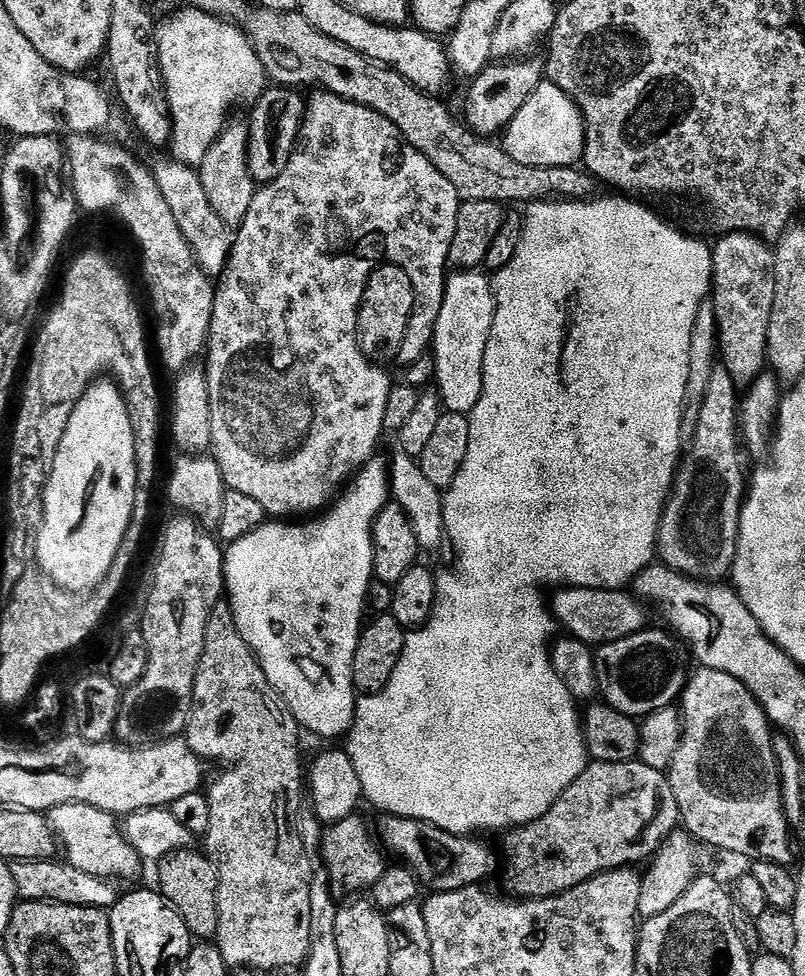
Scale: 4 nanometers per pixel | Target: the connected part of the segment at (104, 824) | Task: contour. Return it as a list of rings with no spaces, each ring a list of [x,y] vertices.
[[[64,803],[54,807],[47,814],[48,826],[55,834],[57,843],[65,852],[65,861],[102,880],[113,881],[116,876],[122,880],[134,880],[142,872],[144,860],[124,837],[119,821],[112,813],[98,810],[84,803]]]

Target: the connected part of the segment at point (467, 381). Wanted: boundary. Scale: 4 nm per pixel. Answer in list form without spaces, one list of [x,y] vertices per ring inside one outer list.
[[[456,270],[445,279],[442,310],[438,314],[438,322],[432,331],[430,348],[436,362],[434,384],[440,387],[438,389],[440,402],[447,411],[470,414],[474,406],[478,406],[478,402],[484,397],[486,346],[490,342],[490,330],[494,326],[495,313],[496,295],[492,292],[491,279],[483,271]]]

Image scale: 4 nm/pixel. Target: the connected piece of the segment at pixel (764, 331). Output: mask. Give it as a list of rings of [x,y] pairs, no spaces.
[[[725,232],[719,237],[716,249],[712,252],[712,268],[710,264],[710,303],[716,307],[716,321],[720,327],[719,359],[722,366],[734,378],[738,386],[751,386],[765,371],[768,358],[768,331],[770,330],[770,314],[774,310],[774,266],[776,258],[769,241],[762,240],[753,232]]]

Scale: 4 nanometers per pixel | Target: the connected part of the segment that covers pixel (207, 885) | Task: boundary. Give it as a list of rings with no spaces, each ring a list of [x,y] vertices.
[[[191,847],[166,854],[158,862],[156,876],[160,879],[158,891],[175,906],[180,917],[186,922],[193,937],[208,942],[216,935],[219,926],[218,874],[203,851],[194,852]]]

